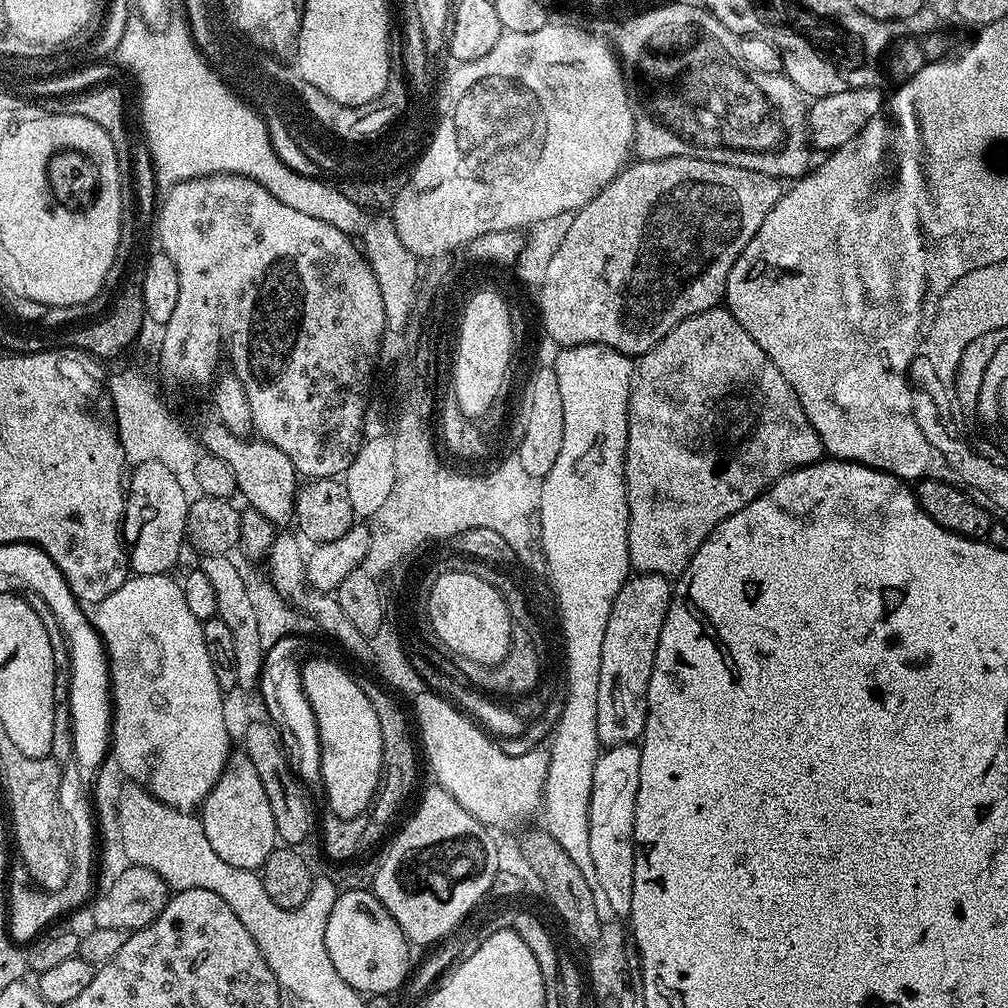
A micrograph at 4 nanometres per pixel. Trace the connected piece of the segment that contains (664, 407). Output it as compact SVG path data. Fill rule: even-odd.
M717 306L678 322L678 326L674 326L674 330L670 330L670 334L662 338L662 342L639 357L634 368L632 393L628 399L628 445L624 455L624 485L628 487L629 565L640 574L649 572L669 578L679 577L686 570L690 558L694 558L698 546L702 546L702 542L712 533L714 526L718 526L718 522L730 518L730 514L738 514L742 506L754 502L754 498L758 498L786 473L795 468L805 468L807 464L816 464L825 459L825 456L822 438L818 438L814 426L810 426L810 418L806 418L806 410L802 410L798 394L794 394L790 382L782 378L782 370L778 370L774 362L770 362L766 350L762 350L762 346L758 346L758 342L754 342L754 338L750 338L750 334L742 330L742 326L738 326L727 307Z

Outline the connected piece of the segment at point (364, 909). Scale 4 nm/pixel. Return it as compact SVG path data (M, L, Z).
M341 891L337 895L334 910L330 910L326 922L324 941L330 954L330 962L334 962L334 970L338 970L344 981L357 992L392 994L395 988L400 988L403 984L405 987L410 976L410 941L398 922L394 922L392 915L371 891Z

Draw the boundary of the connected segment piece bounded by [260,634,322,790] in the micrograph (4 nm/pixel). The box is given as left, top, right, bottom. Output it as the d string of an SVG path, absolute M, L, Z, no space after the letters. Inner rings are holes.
M293 634L282 637L276 644L268 648L264 655L265 667L261 672L260 688L261 690L263 688L263 693L261 692L261 695L265 701L269 702L270 699L274 698L276 708L281 718L284 719L285 725L283 724L283 727L286 729L286 732L286 727L288 727L288 732L292 735L293 742L296 743L296 756L294 752L294 760L298 765L299 779L302 781L305 789L311 790L311 788L319 789L322 781L320 779L320 735L318 734L318 726L316 725L316 719L314 718L314 710L306 698L306 690L304 689L304 683L301 678L303 672L302 665L304 662L304 657L302 658L302 656L308 648L308 643L310 642L307 637Z

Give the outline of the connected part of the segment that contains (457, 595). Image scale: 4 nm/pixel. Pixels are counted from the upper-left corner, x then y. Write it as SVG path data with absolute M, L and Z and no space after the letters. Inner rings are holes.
M467 570L462 574L437 576L429 590L427 617L436 637L452 654L474 658L479 666L502 662L512 645L514 616L508 612L507 602L494 586Z

